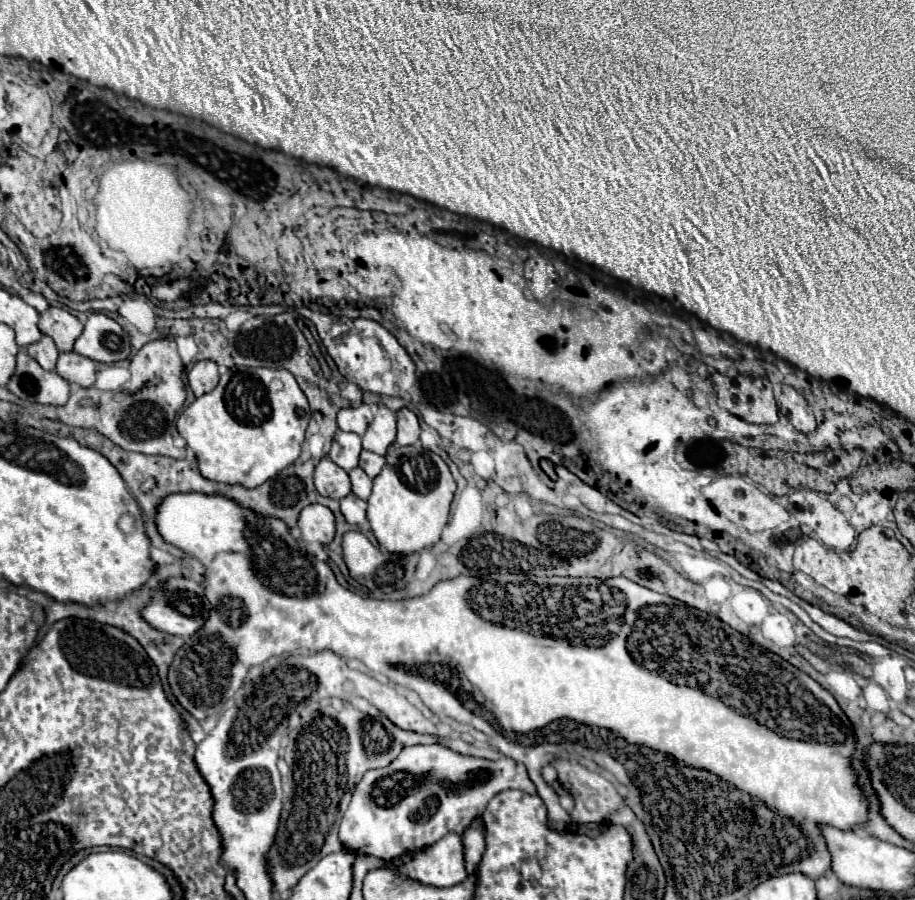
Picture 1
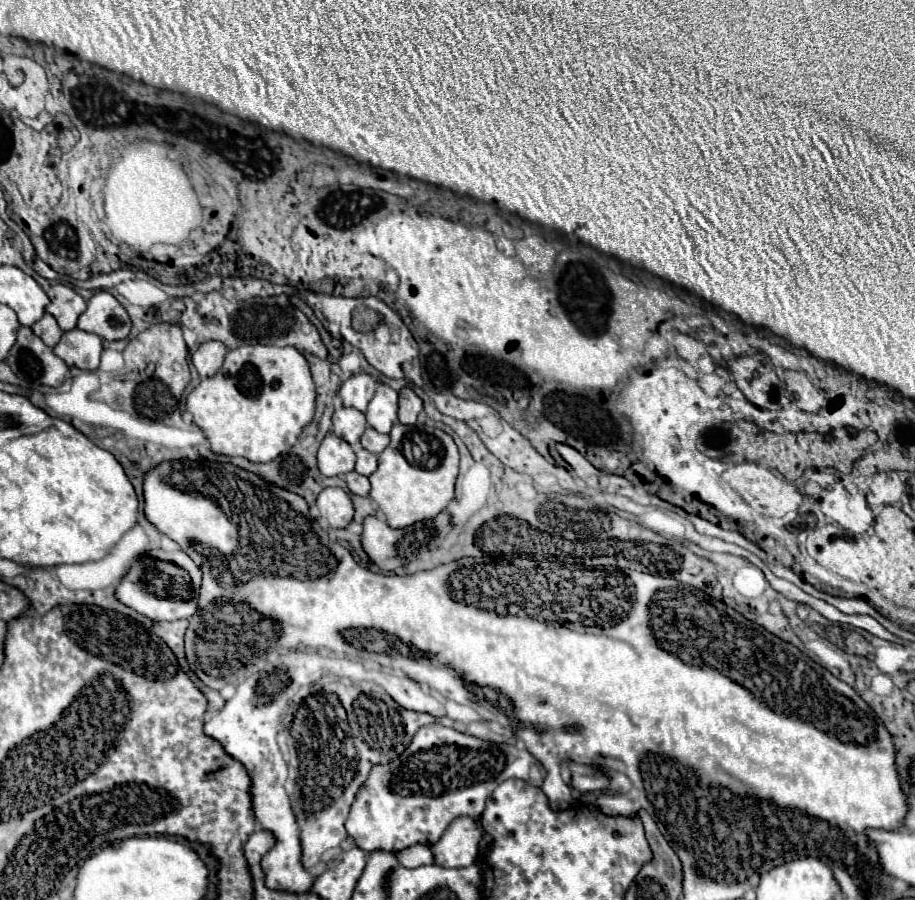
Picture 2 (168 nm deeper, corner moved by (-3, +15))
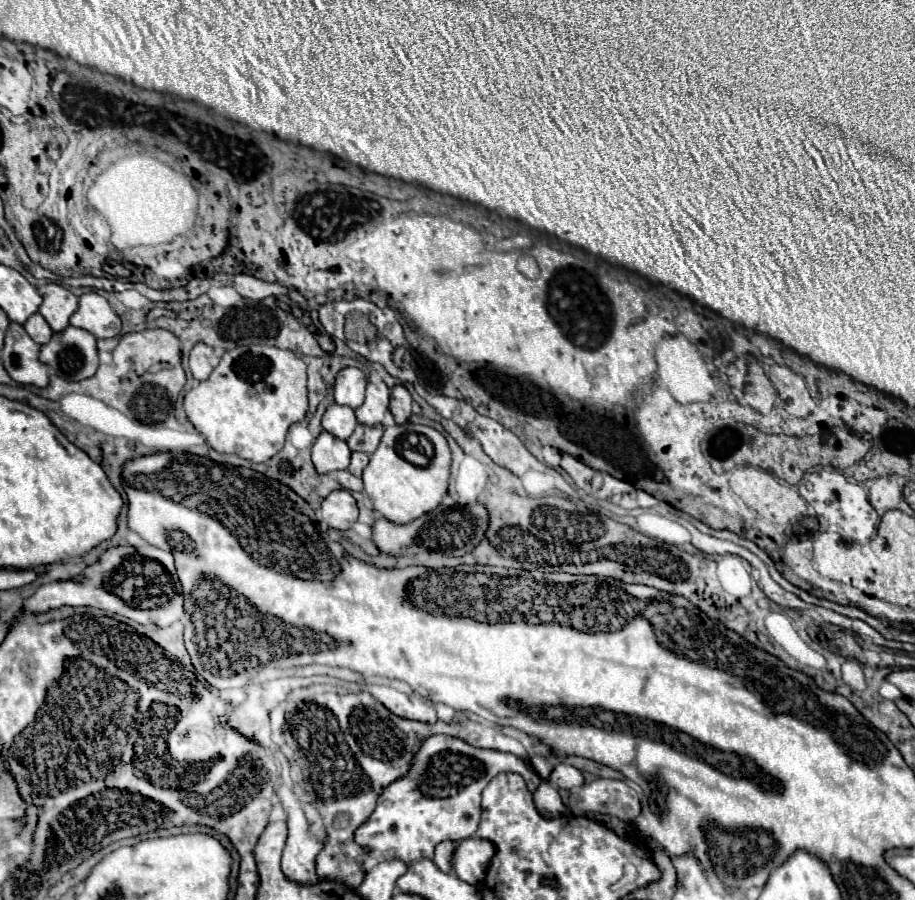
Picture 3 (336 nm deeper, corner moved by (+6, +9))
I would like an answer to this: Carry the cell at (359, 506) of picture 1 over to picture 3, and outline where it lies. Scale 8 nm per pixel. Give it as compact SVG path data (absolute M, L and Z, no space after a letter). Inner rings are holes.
M338 471L338 473L336 473L336 479L338 479L338 483L342 485L342 489L346 489L346 491L350 491L350 493L364 489L362 479L360 479L360 477L354 477L354 475L348 473L348 471Z

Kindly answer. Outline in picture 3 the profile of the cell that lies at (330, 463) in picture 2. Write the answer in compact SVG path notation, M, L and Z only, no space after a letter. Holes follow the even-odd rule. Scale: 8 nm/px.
M322 431L312 447L312 463L318 473L342 471L350 465L350 449L346 441Z

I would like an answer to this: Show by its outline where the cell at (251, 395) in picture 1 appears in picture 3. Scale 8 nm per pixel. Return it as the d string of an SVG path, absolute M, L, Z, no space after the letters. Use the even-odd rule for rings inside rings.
M250 345L226 351L218 367L210 373L206 381L196 383L184 397L184 409L188 421L198 433L206 437L206 443L218 453L238 455L252 463L264 463L276 455L286 439L288 427L302 421L308 411L308 391L306 391L306 363L288 349Z

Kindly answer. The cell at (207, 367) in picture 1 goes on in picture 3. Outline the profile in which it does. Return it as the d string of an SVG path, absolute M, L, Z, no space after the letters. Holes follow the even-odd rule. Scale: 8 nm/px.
M198 343L192 351L190 351L190 371L194 375L194 379L198 381L204 381L208 379L208 375L212 373L212 369L218 365L218 357L214 355L214 349L204 345L204 343Z

